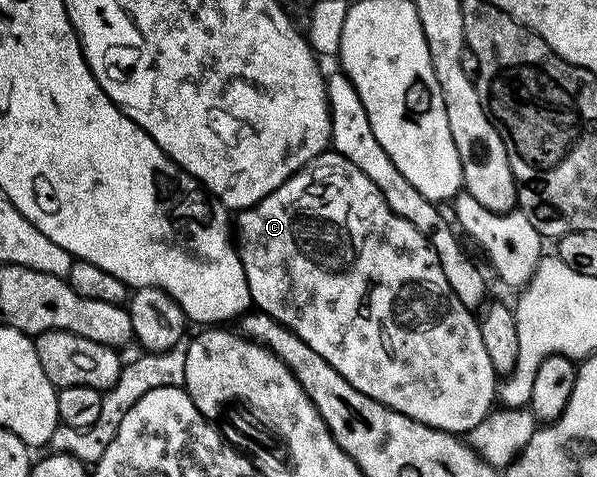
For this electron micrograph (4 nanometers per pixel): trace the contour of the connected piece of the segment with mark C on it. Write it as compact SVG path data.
M333 149L323 151L309 165L301 167L291 179L284 181L284 185L268 193L268 197L261 199L256 206L237 212L236 239L240 244L251 304L257 310L270 315L277 323L283 323L289 331L294 331L296 337L304 341L304 345L316 349L316 353L320 353L320 357L324 357L324 361L328 361L328 365L332 365L336 373L340 373L351 385L360 389L360 393L441 431L469 433L490 414L496 403L496 392L500 383L492 367L487 346L484 345L484 337L481 336L481 322L476 318L475 312L465 307L460 297L456 297L456 293L452 293L452 285L448 285L444 269L440 269L440 257L436 257L430 240L420 229L416 229L407 219L400 217L390 208L380 189L371 179L364 177L364 173L360 173L360 169L352 165L352 161L348 161Z

